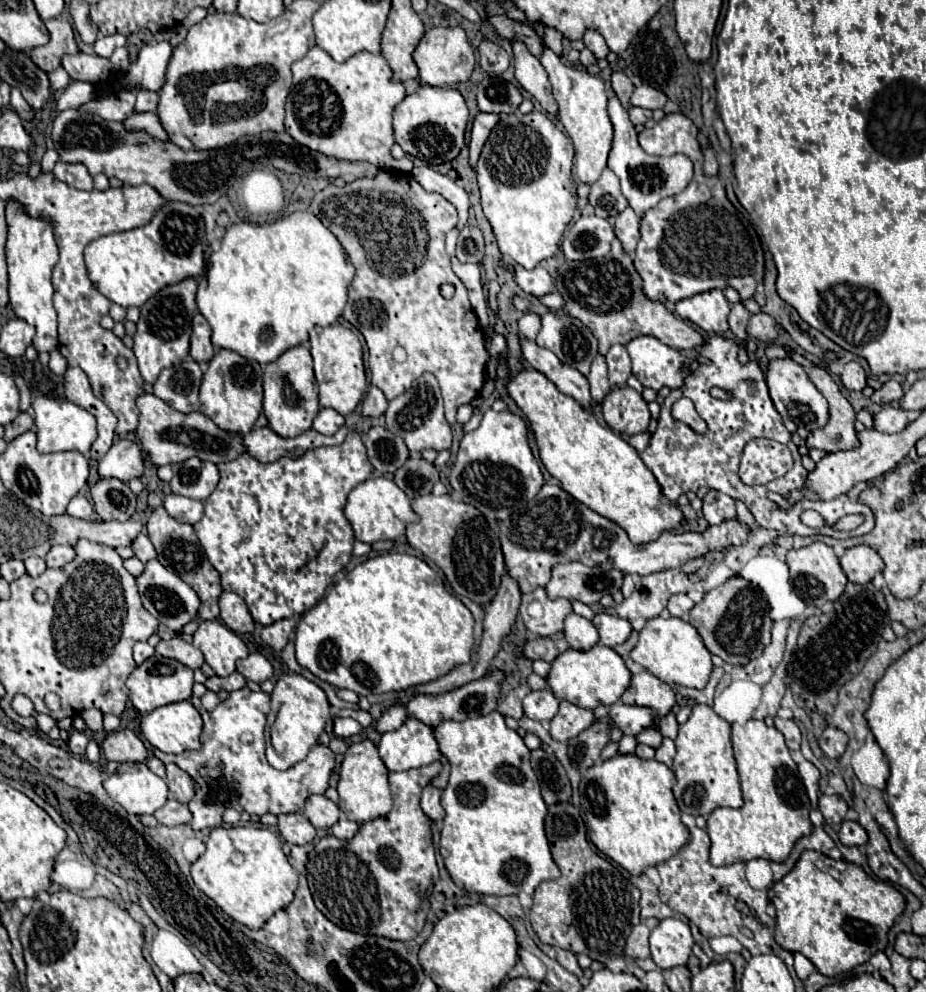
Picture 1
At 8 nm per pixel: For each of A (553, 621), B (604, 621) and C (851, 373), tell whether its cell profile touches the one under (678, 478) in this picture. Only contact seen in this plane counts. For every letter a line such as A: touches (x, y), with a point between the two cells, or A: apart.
A: apart
B: apart
C: apart

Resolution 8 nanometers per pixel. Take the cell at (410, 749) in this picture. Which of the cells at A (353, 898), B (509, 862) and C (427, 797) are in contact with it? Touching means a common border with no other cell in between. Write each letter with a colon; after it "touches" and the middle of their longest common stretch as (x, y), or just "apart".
A: touches (414, 768)
B: touches (436, 741)
C: apart

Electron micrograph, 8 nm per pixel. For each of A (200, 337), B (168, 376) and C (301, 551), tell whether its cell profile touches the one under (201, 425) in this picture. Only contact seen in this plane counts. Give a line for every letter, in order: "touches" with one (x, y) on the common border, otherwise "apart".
A: apart
B: touches (172, 406)
C: touches (232, 459)

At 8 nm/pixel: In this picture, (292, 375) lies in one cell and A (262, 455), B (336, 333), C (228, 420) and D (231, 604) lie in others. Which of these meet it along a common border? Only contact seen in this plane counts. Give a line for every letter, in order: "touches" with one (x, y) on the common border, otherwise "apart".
A: touches (285, 436)
B: touches (314, 374)
C: touches (263, 390)
D: apart

